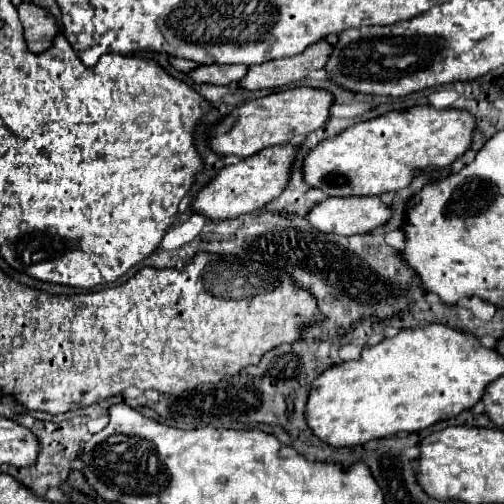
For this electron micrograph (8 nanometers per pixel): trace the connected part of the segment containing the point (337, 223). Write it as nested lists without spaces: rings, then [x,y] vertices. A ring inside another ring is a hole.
[[[331,199],[317,203],[309,213],[309,223],[325,233],[359,235],[383,227],[393,215],[389,203],[375,199]]]

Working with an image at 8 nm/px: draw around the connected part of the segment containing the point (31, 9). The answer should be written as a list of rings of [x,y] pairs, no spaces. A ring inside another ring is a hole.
[[[21,3],[17,7],[19,19],[25,29],[25,43],[33,53],[43,53],[51,47],[55,35],[59,35],[59,23],[47,9],[33,3]]]

